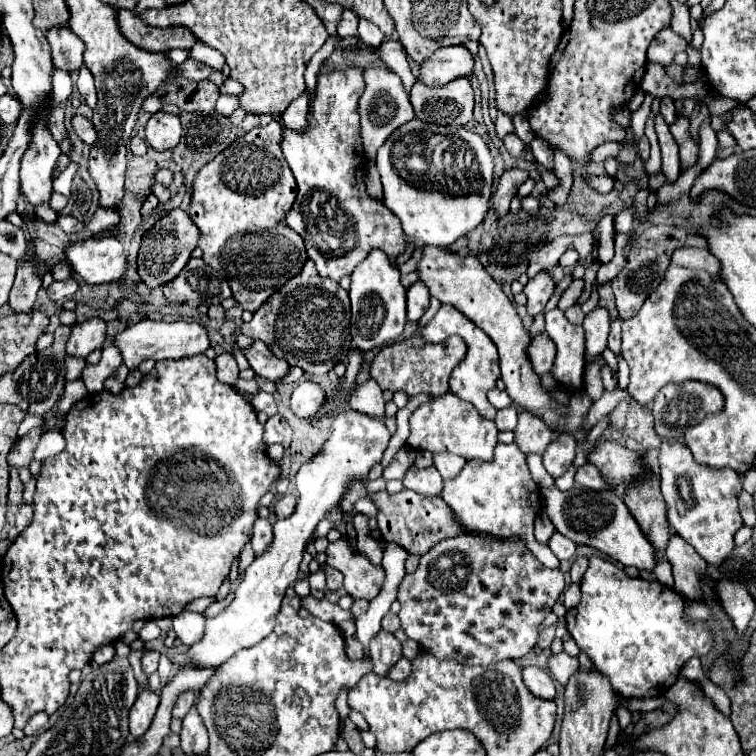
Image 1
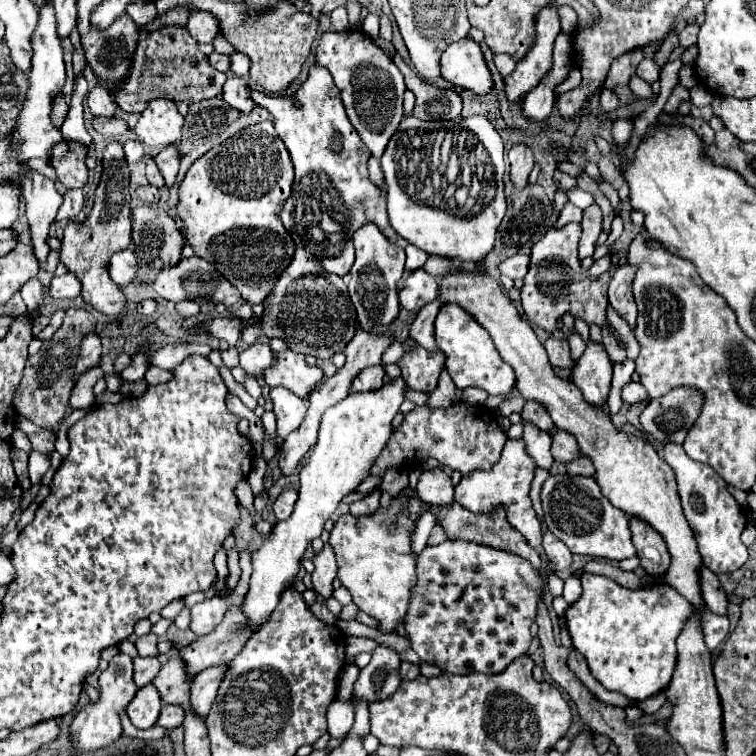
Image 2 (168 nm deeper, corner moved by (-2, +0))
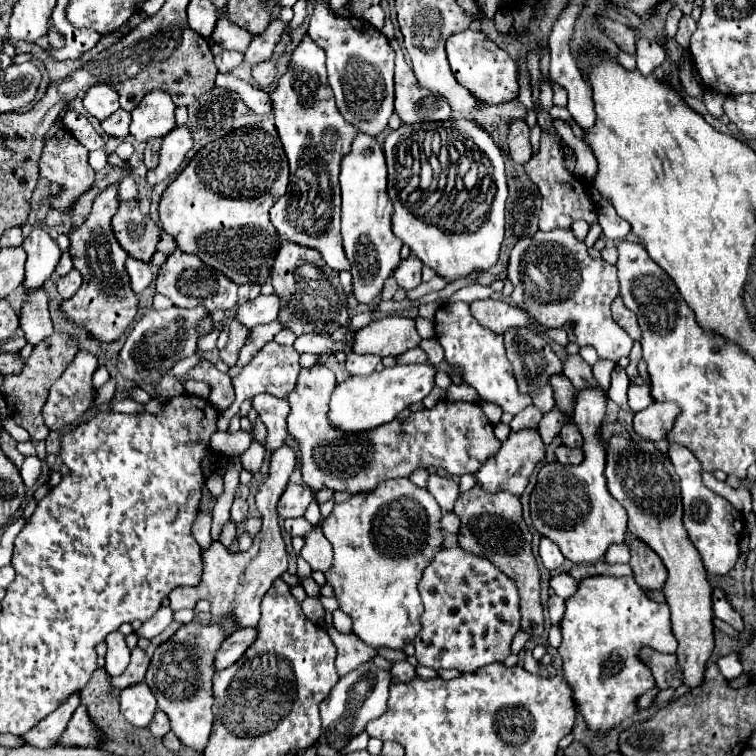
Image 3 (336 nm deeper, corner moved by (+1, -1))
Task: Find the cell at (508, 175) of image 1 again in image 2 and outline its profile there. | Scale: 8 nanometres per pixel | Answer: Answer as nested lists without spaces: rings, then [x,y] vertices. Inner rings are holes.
[[[515,145],[509,151],[509,163],[511,163],[511,183],[517,189],[523,189],[527,185],[527,177],[533,169],[533,151],[527,149],[525,145]]]

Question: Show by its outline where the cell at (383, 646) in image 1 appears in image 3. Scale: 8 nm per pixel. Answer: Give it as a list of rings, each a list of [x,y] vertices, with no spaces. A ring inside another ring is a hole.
[[[364,664],[354,672],[342,676],[330,696],[320,704],[320,718],[322,718],[322,734],[318,744],[326,744],[334,750],[342,750],[348,742],[358,736],[366,724],[374,718],[380,718],[386,712],[388,702],[388,688],[390,688],[390,672],[376,668],[374,664]]]

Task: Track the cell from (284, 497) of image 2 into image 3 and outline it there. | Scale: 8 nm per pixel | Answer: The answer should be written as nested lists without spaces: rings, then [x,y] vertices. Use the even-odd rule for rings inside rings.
[[[288,482],[284,494],[280,496],[280,502],[278,502],[278,514],[280,514],[280,518],[300,518],[312,500],[314,500],[312,490],[308,490],[306,486]]]

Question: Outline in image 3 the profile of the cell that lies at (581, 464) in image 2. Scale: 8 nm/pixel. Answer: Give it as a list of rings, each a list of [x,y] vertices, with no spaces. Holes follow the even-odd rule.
[[[558,446],[556,448],[556,458],[558,458],[560,464],[580,464],[582,462],[582,450],[580,448]]]

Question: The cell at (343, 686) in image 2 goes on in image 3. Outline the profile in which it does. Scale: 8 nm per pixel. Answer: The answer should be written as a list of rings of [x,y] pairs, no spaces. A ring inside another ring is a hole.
[[[334,626],[326,628],[330,638],[334,640],[334,646],[338,648],[338,658],[336,658],[336,672],[340,676],[356,670],[358,666],[366,664],[378,654],[377,650],[366,646],[356,634],[340,634]]]

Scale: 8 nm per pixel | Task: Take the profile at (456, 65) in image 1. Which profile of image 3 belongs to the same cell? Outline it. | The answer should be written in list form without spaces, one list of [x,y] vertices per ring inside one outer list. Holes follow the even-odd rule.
[[[464,30],[452,34],[446,42],[448,62],[458,82],[468,88],[480,102],[486,104],[502,104],[510,102],[518,96],[518,66],[510,58],[506,50],[502,50],[496,42],[492,42],[484,32]]]

